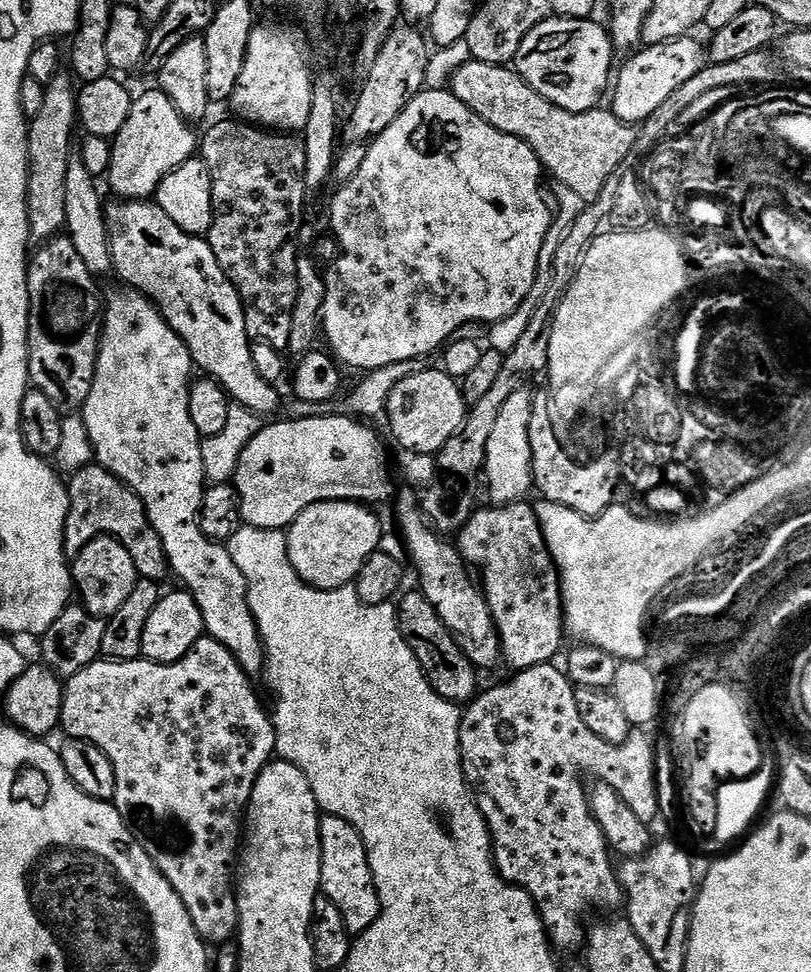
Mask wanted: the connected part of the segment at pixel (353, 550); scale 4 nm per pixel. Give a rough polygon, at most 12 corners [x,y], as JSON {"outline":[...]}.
{"outline":[[323,500],[286,532],[312,588],[347,588],[381,547],[380,520]]}

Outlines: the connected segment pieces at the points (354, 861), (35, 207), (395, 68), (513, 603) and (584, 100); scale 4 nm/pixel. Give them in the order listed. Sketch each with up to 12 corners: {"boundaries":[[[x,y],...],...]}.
{"boundaries":[[[321,815],[320,891],[365,932],[380,913],[366,846]],[[58,74],[28,126],[28,235],[66,222],[77,131],[73,81]],[[396,26],[342,124],[344,144],[380,136],[425,91],[430,44]],[[528,502],[477,507],[460,557],[512,670],[566,641],[560,570]],[[553,15],[514,67],[542,98],[590,112],[610,84],[612,38]]]}

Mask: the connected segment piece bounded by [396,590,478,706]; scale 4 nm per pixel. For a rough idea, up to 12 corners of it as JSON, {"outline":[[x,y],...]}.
{"outline":[[424,593],[396,604],[402,638],[433,690],[452,704],[478,695],[466,658]]}

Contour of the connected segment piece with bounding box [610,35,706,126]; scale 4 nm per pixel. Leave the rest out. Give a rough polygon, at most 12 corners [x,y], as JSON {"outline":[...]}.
{"outline":[[686,35],[633,51],[610,111],[639,126],[705,67]]}

